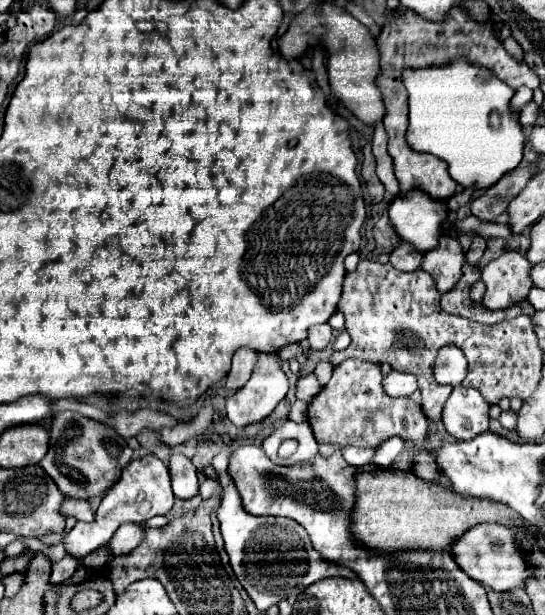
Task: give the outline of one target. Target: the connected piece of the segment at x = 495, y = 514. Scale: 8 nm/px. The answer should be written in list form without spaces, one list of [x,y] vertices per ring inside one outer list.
[[[364,470],[356,478],[356,510],[352,510],[352,538],[360,542],[360,546],[368,546],[368,550],[450,550],[450,542],[464,534],[464,530],[482,524],[482,522],[498,522],[504,526],[514,526],[524,522],[516,512],[508,506],[492,500],[476,500],[462,498],[460,494],[436,484],[418,478],[410,470]]]

